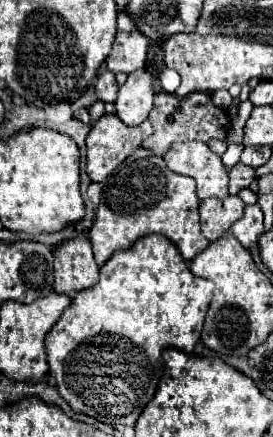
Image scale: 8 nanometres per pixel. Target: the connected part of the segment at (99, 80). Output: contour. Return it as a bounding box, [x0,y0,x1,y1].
[96,68,118,102]

